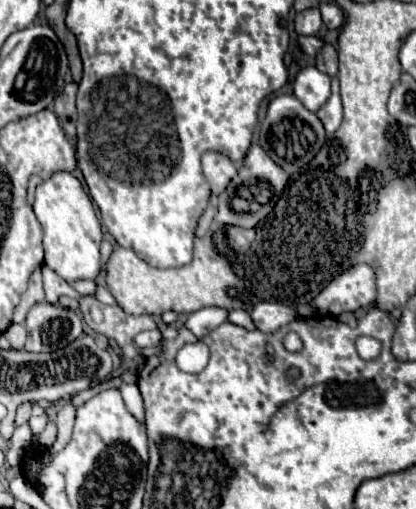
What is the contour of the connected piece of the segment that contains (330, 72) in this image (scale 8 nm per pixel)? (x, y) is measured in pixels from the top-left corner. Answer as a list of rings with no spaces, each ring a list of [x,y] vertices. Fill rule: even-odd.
[[[325,44],[325,48],[317,54],[317,68],[327,76],[337,76],[337,50],[331,44]]]

